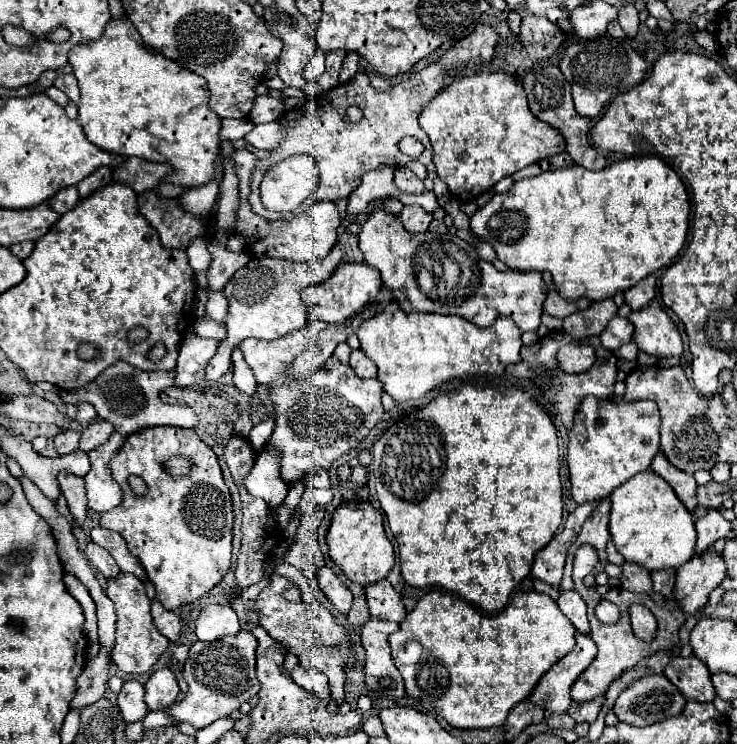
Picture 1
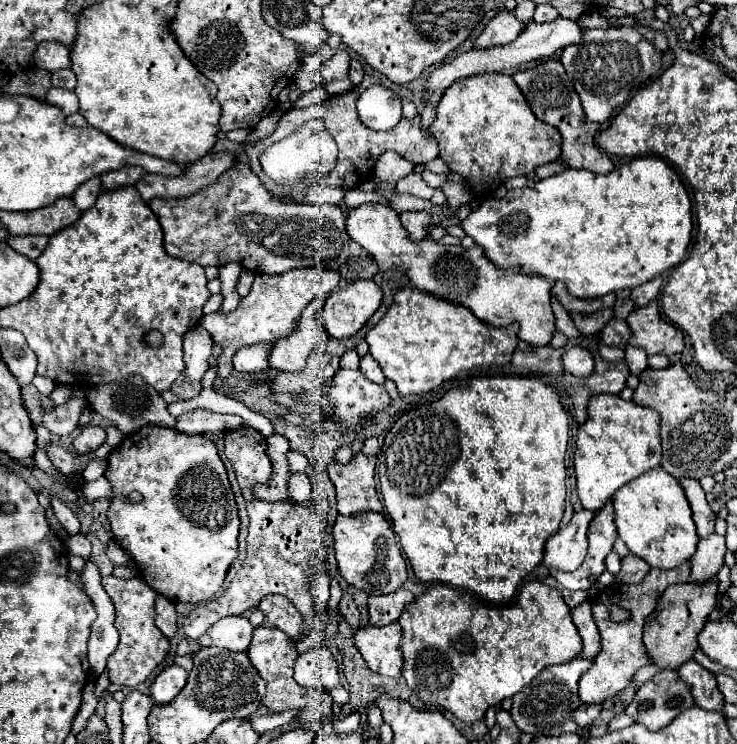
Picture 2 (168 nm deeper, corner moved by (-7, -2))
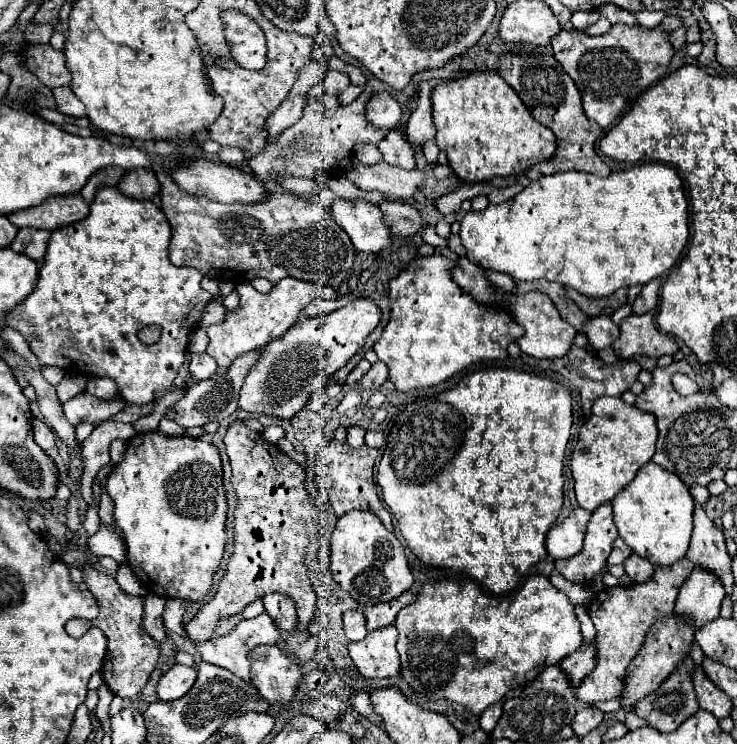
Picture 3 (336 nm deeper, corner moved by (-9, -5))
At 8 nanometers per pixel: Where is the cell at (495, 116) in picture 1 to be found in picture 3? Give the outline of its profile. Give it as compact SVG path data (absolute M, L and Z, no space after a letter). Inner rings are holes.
M475 69L453 77L447 83L441 83L431 93L431 107L433 107L433 123L437 127L435 143L441 151L445 151L447 161L455 175L465 183L489 181L493 177L509 177L521 173L555 153L555 135L551 129L543 127L533 115L527 111L519 95L507 85L507 81L493 73L491 69Z

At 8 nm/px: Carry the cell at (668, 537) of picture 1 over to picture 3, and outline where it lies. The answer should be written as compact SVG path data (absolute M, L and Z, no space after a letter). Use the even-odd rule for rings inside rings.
M649 461L637 471L635 479L619 495L615 495L611 503L619 537L631 547L633 553L653 565L673 565L685 557L693 533L695 501L689 487L675 473L669 473L667 469Z

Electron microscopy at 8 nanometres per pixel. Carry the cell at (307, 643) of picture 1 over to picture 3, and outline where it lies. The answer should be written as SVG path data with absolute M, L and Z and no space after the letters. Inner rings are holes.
M271 593L263 597L265 611L273 617L275 625L281 631L291 631L297 625L297 611L295 611L295 601L289 595L283 593Z

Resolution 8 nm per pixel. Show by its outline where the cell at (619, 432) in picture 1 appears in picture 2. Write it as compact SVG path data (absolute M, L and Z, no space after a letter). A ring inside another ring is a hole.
M613 394L593 396L587 412L587 422L579 428L575 442L575 476L581 506L597 512L621 486L661 464L661 418L653 408L627 402Z

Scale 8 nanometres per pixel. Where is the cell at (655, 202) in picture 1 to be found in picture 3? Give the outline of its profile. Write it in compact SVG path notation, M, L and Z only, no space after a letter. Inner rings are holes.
M639 163L631 169L611 173L609 177L601 179L591 173L579 173L579 171L565 171L565 173L553 173L553 175L541 175L537 181L527 185L521 193L517 193L511 201L499 203L499 205L489 205L483 211L469 211L463 221L461 221L461 243L465 247L465 257L469 261L479 263L485 269L493 269L499 273L505 273L513 277L515 281L535 281L535 279L549 279L563 283L565 287L573 287L575 291L587 295L587 297L607 297L615 293L621 287L631 287L631 285L645 285L647 281L663 275L669 271L679 257L682 257L683 249L688 243L689 227L687 227L687 217L689 217L689 202L683 195L681 189L681 177L675 173L675 169L663 165L663 163Z

